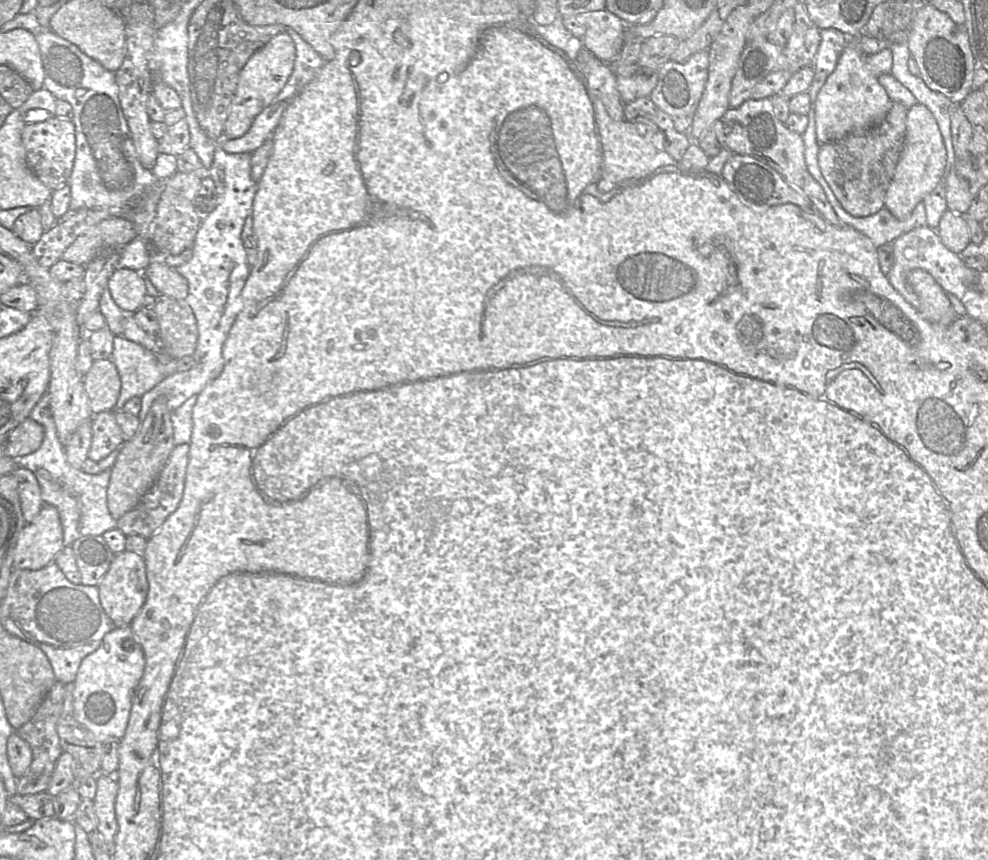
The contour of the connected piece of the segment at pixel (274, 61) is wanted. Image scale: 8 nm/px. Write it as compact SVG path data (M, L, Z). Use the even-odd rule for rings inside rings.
M287 32L276 35L250 57L240 72L229 107L224 124L225 139L239 138L250 129L255 117L272 103L286 85L294 69L295 57L295 44Z

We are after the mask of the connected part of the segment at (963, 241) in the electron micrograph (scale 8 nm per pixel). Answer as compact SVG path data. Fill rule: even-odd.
M949 209L941 216L936 232L943 245L955 254L960 254L971 242L966 216Z

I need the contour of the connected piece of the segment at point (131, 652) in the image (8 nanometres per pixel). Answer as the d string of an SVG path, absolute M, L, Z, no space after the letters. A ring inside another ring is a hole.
M130 625L113 627L100 646L80 663L74 683L74 716L97 740L120 740L128 724L133 693L145 669L141 645L132 642Z

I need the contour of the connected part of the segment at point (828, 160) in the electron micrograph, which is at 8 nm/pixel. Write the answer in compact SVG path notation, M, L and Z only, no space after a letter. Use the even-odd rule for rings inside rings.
M893 102L884 119L862 134L849 134L819 145L818 165L831 191L854 217L873 215L884 207L886 191L893 178L906 135L908 109Z

